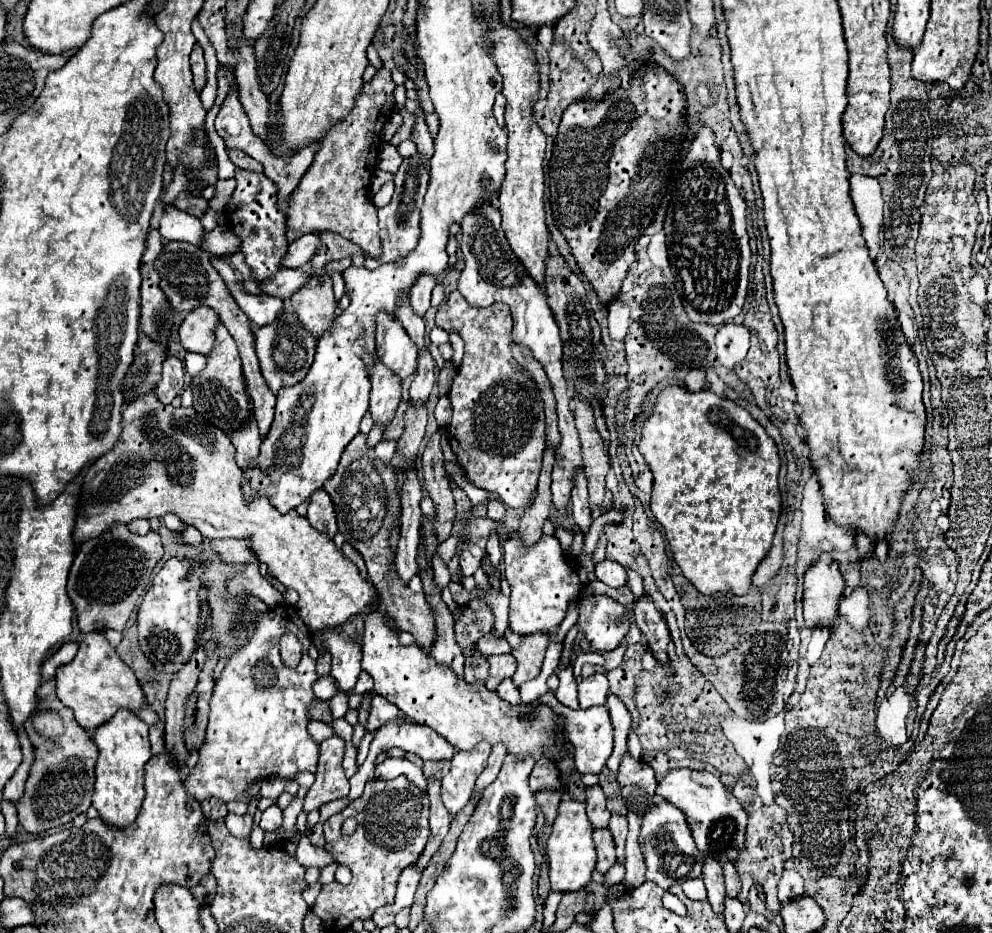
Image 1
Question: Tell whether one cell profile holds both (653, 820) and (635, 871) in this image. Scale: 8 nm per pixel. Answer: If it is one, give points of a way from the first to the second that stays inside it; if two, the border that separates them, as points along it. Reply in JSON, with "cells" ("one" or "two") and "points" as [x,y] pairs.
{"cells":"two","points":[[641,818],[639,844],[641,845],[641,850],[647,867],[647,880]]}

